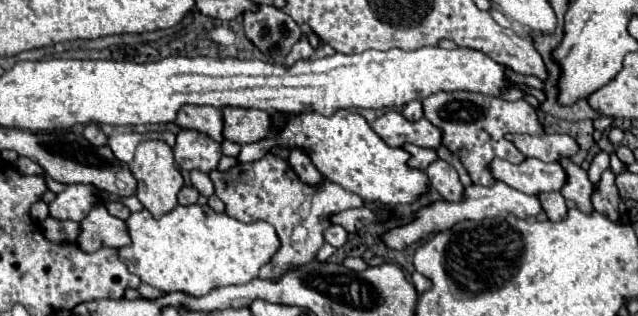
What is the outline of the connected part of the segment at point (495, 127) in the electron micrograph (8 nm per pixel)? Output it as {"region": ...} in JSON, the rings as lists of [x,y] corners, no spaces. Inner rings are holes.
{"region":[[[439,92],[423,100],[423,110],[425,118],[441,130],[443,144],[461,160],[473,184],[481,186],[493,186],[497,182],[489,168],[495,158],[503,158],[513,164],[525,160],[525,156],[515,148],[515,144],[505,140],[507,134],[545,134],[543,124],[537,118],[537,110],[525,100],[507,102],[477,92]]]}

